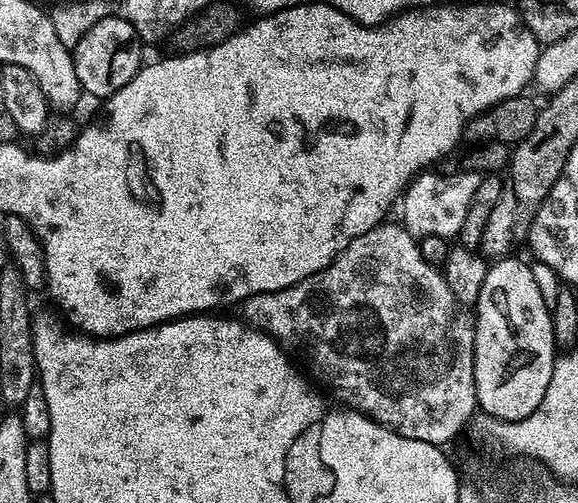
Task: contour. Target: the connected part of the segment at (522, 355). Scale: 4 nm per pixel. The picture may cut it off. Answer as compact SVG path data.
M515 256L496 259L488 266L486 283L474 306L474 387L477 406L496 405L497 422L526 419L542 403L546 387L550 387L550 375L554 375L558 346L554 339L552 310L542 299L538 283L534 283L532 265L515 261Z

